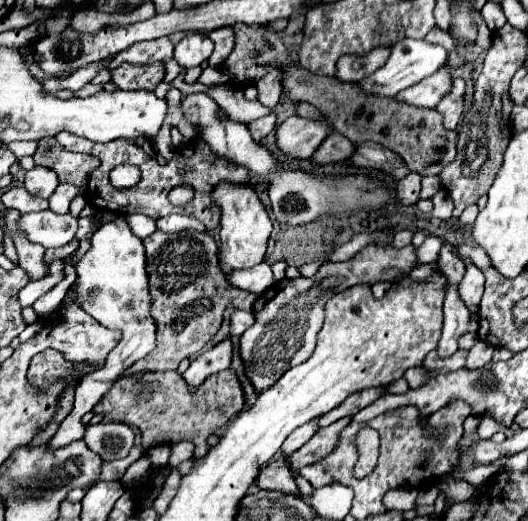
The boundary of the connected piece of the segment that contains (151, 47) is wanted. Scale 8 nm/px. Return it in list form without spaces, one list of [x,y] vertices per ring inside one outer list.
[[[159,38],[159,40],[151,40],[151,42],[137,42],[133,48],[127,48],[123,52],[119,52],[111,64],[108,66],[108,70],[111,71],[117,68],[119,64],[131,60],[133,64],[151,64],[151,62],[163,62],[165,66],[164,81],[167,84],[171,84],[179,72],[181,72],[181,66],[175,62],[173,58],[173,44],[169,38]]]

